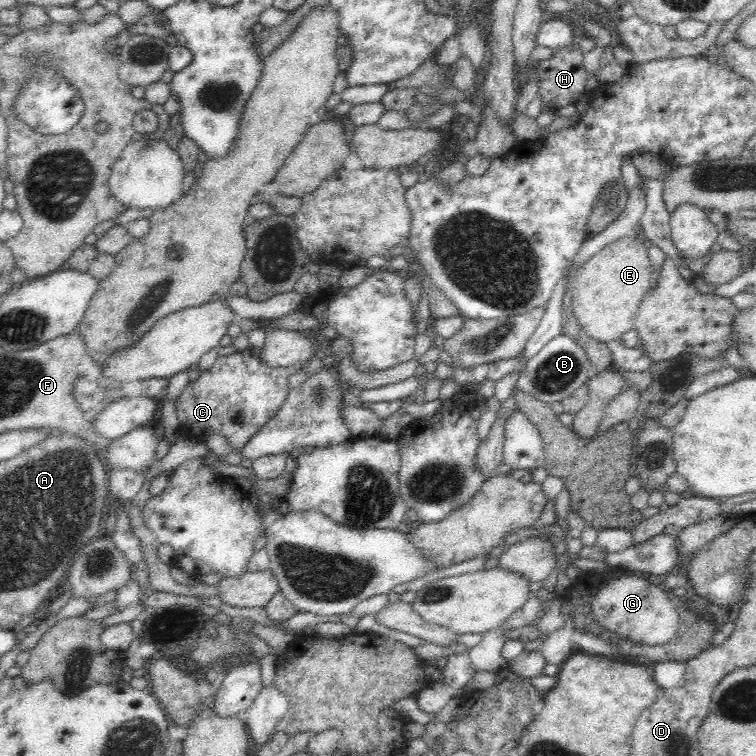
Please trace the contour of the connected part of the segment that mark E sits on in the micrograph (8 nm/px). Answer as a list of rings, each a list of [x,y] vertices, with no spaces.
[[[640,235],[608,244],[578,270],[570,284],[572,313],[591,342],[606,344],[620,340],[622,334],[635,328],[634,320],[640,303],[650,290],[652,274],[648,245]]]

